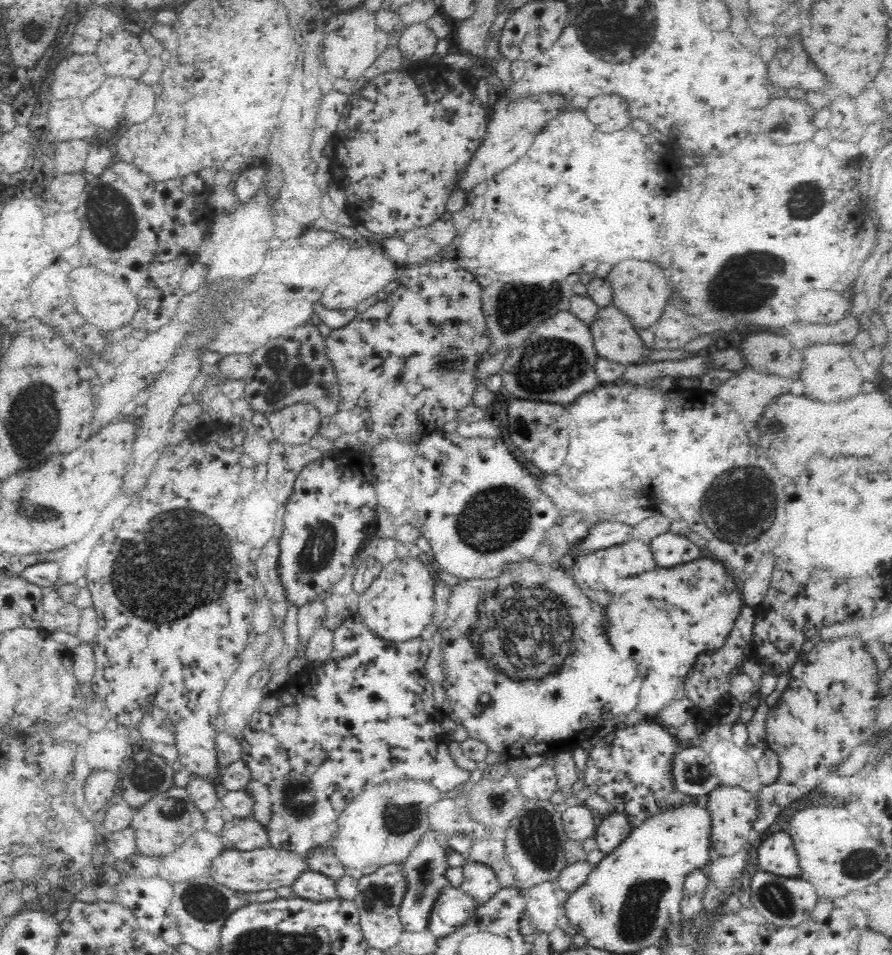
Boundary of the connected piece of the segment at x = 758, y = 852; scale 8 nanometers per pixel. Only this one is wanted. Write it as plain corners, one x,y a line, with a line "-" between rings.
786,832
756,838
745,862
758,862
757,869
776,876
803,878
792,837

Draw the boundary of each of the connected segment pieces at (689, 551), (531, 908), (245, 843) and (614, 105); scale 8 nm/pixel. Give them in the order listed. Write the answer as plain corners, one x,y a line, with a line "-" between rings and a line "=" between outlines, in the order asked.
676,528
673,531
662,533
655,536
649,543
654,558
660,566
676,566
676,564
684,564
684,562
692,562
696,558
700,558
700,550
693,541
688,540
686,536
676,536
=
545,881
530,889
522,890
525,899
529,923
540,933
550,934
562,925
562,899
554,881
=
253,816
229,818
220,836
225,849
247,852
270,846
266,829
=
600,95
583,102
590,122
604,134
627,130
632,122
629,104
620,95

